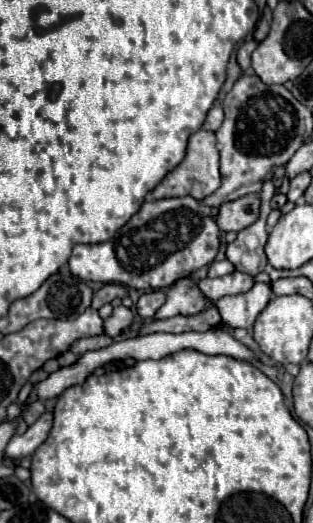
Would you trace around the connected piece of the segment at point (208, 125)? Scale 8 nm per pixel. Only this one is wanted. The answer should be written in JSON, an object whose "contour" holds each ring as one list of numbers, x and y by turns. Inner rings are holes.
{"contour":[[211,107,207,113,207,119,203,123,203,129,207,131,217,131,223,123,223,109,221,107]]}

